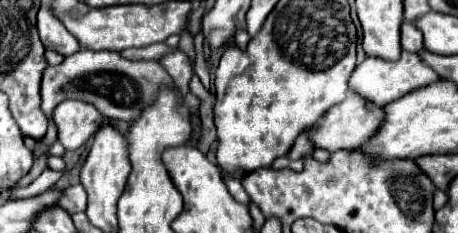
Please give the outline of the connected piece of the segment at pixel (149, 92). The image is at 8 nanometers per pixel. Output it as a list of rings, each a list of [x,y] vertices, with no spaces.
[[[81,49],[69,57],[65,57],[59,65],[47,65],[41,79],[41,109],[49,119],[49,131],[41,143],[47,147],[57,141],[57,129],[51,113],[55,107],[67,99],[79,99],[85,103],[93,103],[107,119],[131,121],[139,117],[143,107],[147,107],[155,95],[159,85],[171,85],[173,79],[157,61],[127,61],[119,53],[111,51],[89,51]]]

